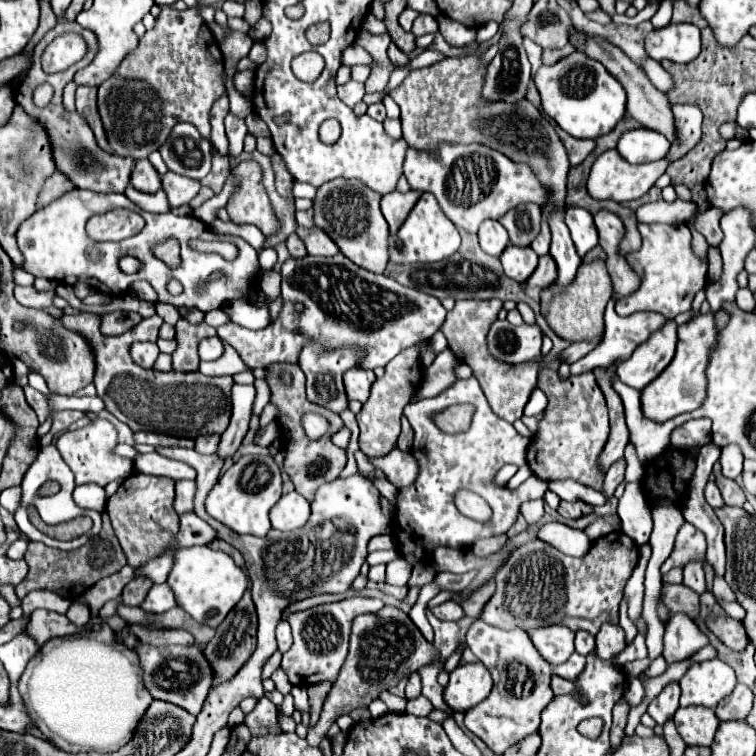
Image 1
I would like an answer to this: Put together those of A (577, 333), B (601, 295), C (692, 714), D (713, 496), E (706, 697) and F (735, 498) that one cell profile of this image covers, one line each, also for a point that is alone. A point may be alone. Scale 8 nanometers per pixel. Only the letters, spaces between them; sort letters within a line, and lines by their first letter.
A B
C
D
E
F

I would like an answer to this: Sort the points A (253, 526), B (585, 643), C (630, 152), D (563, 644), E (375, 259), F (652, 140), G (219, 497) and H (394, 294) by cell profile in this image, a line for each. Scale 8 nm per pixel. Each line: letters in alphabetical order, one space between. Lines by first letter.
A G
B
C F
D
E
H

